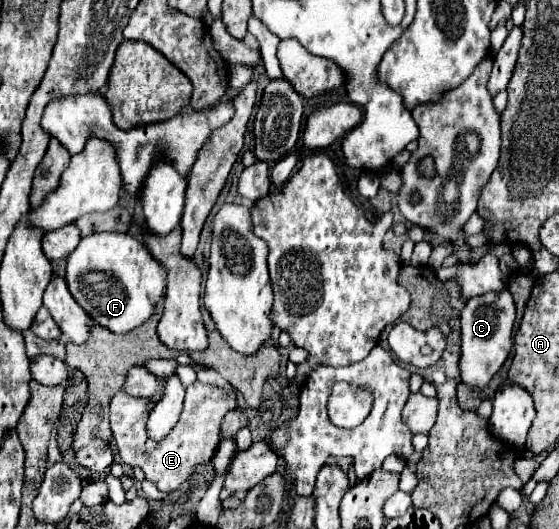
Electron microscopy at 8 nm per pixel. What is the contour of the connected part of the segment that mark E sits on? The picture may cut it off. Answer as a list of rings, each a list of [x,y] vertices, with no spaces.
[[[195,381],[193,385],[187,387],[183,413],[181,413],[177,425],[171,429],[171,433],[165,439],[155,441],[147,433],[147,421],[151,415],[149,397],[133,397],[133,395],[125,393],[125,389],[119,389],[109,401],[109,419],[111,419],[113,441],[119,449],[123,463],[127,463],[131,467],[141,467],[147,481],[155,483],[159,491],[169,493],[169,491],[179,489],[179,485],[195,471],[197,465],[203,465],[213,457],[217,443],[219,443],[223,415],[235,407],[237,407],[235,393],[223,393],[215,387]]]

